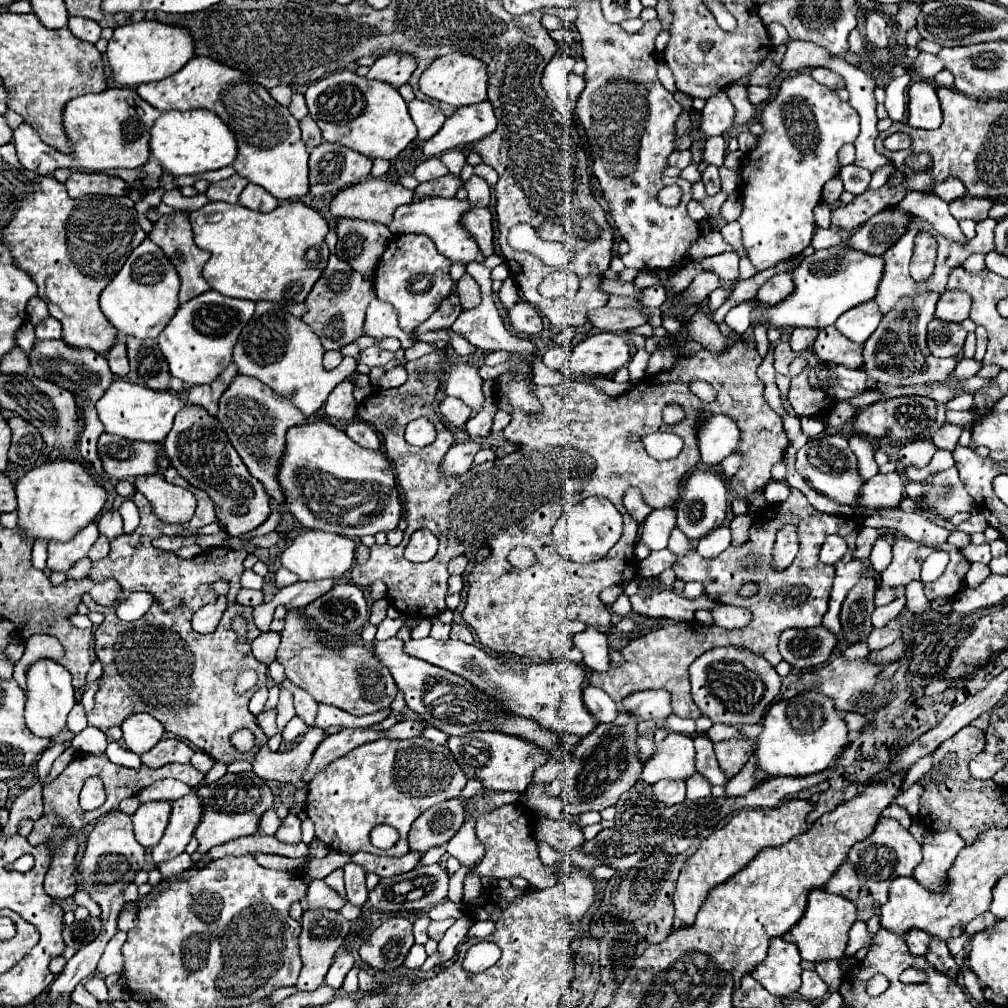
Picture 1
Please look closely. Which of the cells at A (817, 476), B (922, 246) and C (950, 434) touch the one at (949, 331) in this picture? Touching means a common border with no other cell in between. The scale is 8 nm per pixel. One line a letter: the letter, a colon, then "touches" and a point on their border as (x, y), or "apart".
A: apart
B: apart
C: apart

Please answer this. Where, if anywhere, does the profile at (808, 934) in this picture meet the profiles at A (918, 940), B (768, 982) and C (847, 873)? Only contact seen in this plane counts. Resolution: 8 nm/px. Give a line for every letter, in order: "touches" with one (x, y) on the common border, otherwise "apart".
A: apart
B: touches (795, 945)
C: touches (838, 894)

